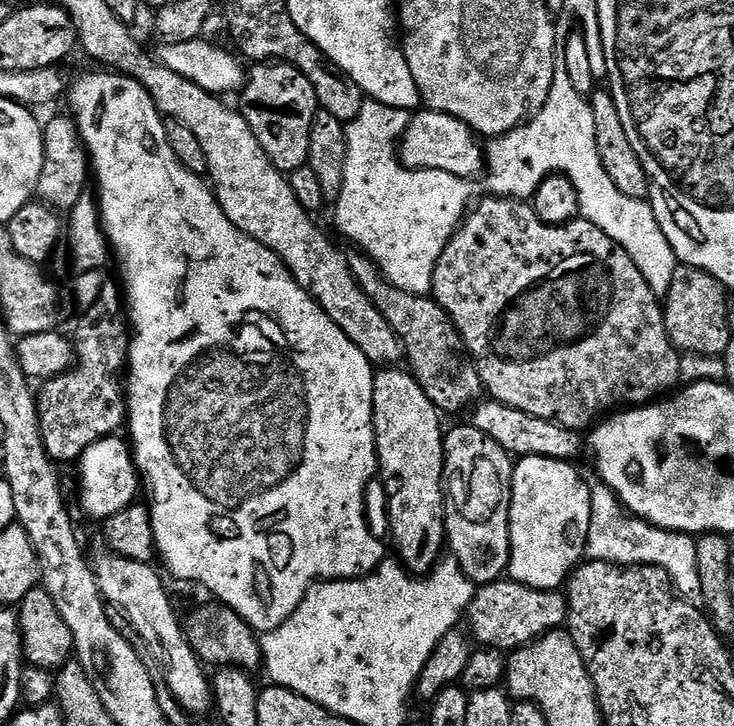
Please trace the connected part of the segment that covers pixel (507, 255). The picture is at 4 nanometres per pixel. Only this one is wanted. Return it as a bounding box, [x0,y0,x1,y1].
[434,198,682,430]

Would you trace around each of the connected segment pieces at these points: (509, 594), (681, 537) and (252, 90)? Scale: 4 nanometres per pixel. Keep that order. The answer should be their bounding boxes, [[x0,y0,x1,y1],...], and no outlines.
[[470,578,568,650],[587,482,702,598],[242,62,318,174]]

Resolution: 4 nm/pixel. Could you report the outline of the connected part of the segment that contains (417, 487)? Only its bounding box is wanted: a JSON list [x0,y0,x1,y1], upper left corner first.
[374,366,446,574]

